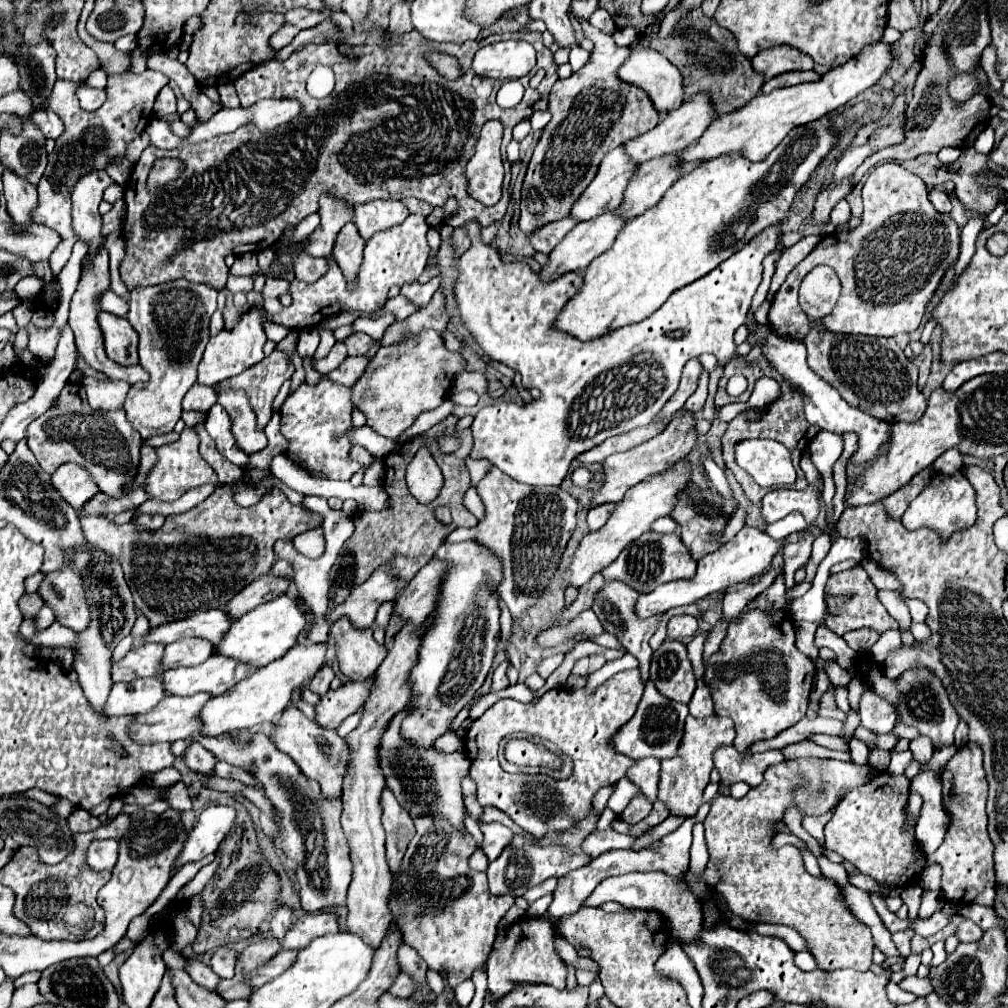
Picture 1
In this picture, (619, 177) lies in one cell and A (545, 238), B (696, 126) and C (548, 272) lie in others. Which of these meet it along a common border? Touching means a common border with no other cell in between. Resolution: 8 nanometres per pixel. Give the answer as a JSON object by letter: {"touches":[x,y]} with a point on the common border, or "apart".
{"A":{"touches":[571,219]},"B":{"touches":[627,158]},"C":{"touches":[596,217]}}

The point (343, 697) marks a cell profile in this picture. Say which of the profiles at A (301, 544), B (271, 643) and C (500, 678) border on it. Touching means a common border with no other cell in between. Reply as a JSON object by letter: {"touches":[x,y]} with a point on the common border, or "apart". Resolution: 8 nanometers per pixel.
{"A":"apart","B":"apart","C":"apart"}

